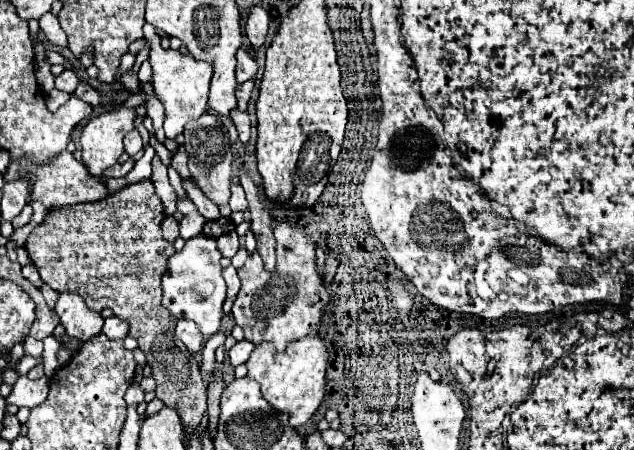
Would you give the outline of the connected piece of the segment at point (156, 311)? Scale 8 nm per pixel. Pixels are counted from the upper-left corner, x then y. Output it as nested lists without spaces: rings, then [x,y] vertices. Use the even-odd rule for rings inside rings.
[[[140,180],[122,188],[116,194],[106,196],[100,202],[52,208],[44,222],[28,236],[26,250],[32,264],[38,268],[42,280],[50,288],[54,288],[56,292],[74,292],[84,298],[90,310],[100,312],[104,308],[110,308],[114,316],[128,322],[128,336],[138,340],[140,350],[146,354],[146,364],[152,368],[152,378],[156,380],[156,398],[160,398],[164,406],[178,412],[184,434],[194,434],[206,414],[206,382],[194,356],[174,336],[176,318],[160,304],[160,278],[166,272],[168,258],[176,252],[174,246],[162,238],[162,220],[164,208],[154,192],[152,180]]]

